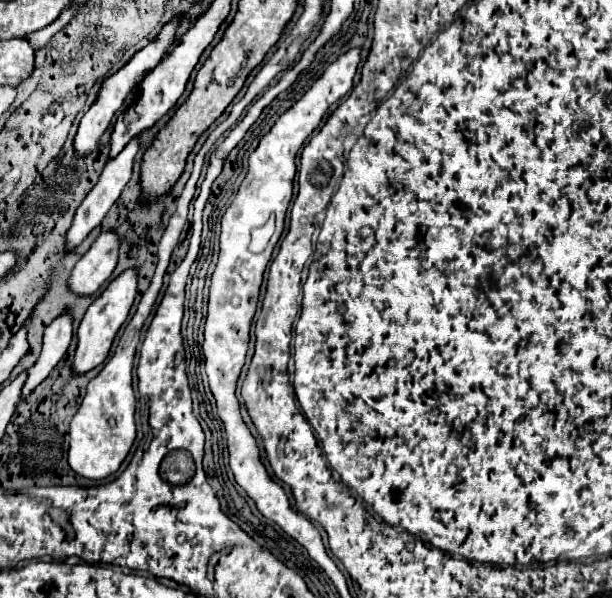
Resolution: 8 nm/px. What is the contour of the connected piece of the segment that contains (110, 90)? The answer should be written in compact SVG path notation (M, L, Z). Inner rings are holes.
M175 17L173 21L169 21L153 43L149 43L145 49L141 49L139 53L135 53L133 59L131 59L123 69L119 69L115 75L111 75L109 79L105 79L105 83L103 83L103 87L101 87L101 91L99 91L97 101L91 105L91 109L89 109L89 111L83 115L83 119L81 119L81 125L79 125L79 131L77 131L77 137L75 137L75 149L77 149L79 155L91 153L91 151L95 151L95 149L99 147L101 135L103 135L105 129L111 125L111 119L113 119L115 111L123 105L125 97L135 89L135 85L141 81L141 77L145 77L145 73L147 73L149 69L153 69L153 67L163 59L163 55L175 45L175 31L177 31L177 27L179 27L179 21L181 21L181 17Z

